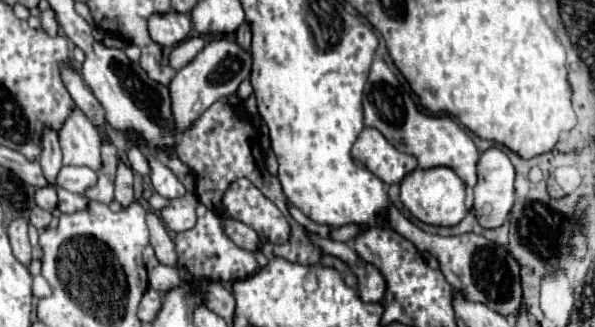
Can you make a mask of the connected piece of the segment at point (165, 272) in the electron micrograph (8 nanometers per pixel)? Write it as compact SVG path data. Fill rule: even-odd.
M159 264L149 272L149 286L157 288L159 292L165 292L165 290L169 290L171 286L175 286L179 282L181 282L181 278L179 278L177 270L171 268L171 266Z

